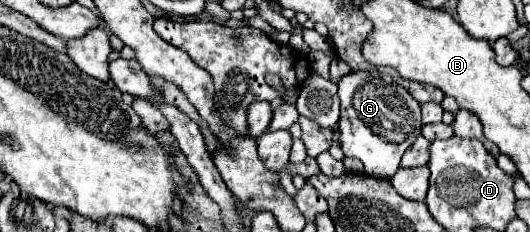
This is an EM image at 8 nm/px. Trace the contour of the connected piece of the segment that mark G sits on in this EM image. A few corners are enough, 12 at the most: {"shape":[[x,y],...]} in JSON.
{"shape":[[380,71],[338,81],[340,145],[390,179],[420,103]]}

